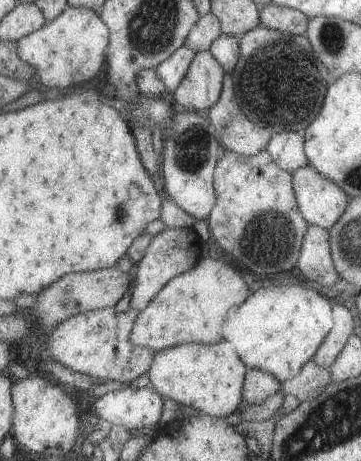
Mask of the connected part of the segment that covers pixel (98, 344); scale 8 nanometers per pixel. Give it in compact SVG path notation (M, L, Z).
M108 307L75 314L60 321L46 341L50 360L89 377L128 384L148 371L154 354L150 349L133 345L128 340L138 313L139 311L131 307L120 313L115 311L114 307Z

